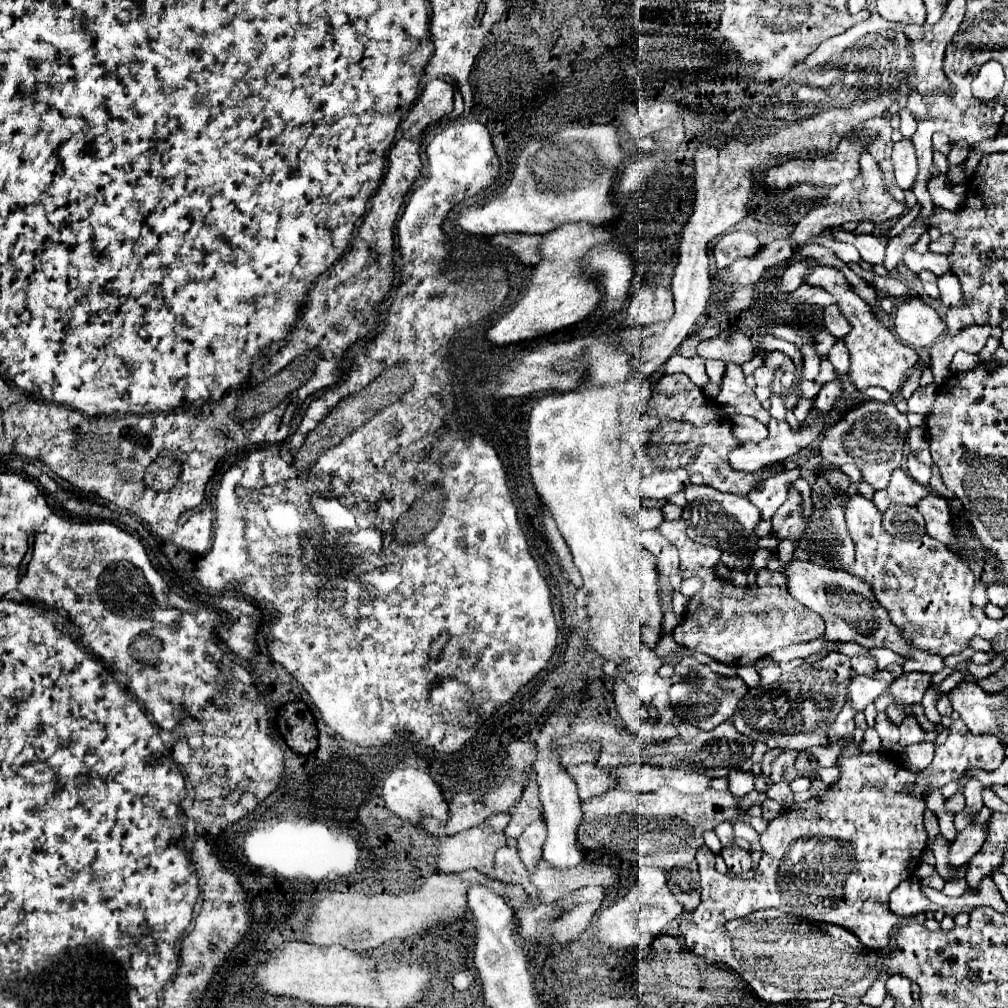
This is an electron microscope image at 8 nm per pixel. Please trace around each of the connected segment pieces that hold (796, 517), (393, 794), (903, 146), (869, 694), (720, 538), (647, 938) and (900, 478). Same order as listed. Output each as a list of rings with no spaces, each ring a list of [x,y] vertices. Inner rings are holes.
[[[792,488],[790,494],[788,494],[786,504],[782,504],[776,510],[776,514],[772,518],[772,530],[778,532],[780,538],[786,538],[786,536],[798,538],[798,536],[802,536],[804,520],[800,518],[800,500],[802,500],[800,492],[796,492]]]
[[[398,768],[394,770],[386,782],[384,782],[384,788],[382,788],[382,796],[384,796],[384,802],[386,806],[398,814],[402,820],[410,822],[412,826],[420,826],[422,824],[422,818],[424,816],[430,816],[430,818],[436,818],[440,820],[442,824],[450,818],[450,812],[448,812],[448,804],[442,796],[442,790],[438,788],[438,784],[422,770],[416,770],[416,768]]]
[[[902,138],[900,142],[894,144],[892,162],[894,162],[894,168],[896,168],[896,182],[898,182],[898,186],[902,190],[912,188],[912,184],[916,180],[916,172],[918,172],[918,162],[916,162],[912,140]]]
[[[890,664],[882,672],[876,672],[876,676],[854,676],[850,684],[852,708],[856,712],[862,712],[900,674],[902,674],[902,668],[898,664]]]
[[[692,486],[686,488],[686,508],[684,508],[684,522],[688,526],[688,536],[700,544],[720,548],[722,552],[746,552],[754,550],[758,536],[754,534],[754,528],[760,522],[760,510],[742,496],[732,496],[726,492],[720,492],[712,486]]]
[[[640,868],[638,880],[632,886],[632,890],[620,898],[618,902],[610,904],[608,908],[602,906],[596,914],[596,928],[598,938],[614,948],[648,948],[654,940],[654,936],[660,934],[660,930],[670,924],[674,918],[678,918],[684,912],[684,904],[674,898],[674,894],[668,890],[668,878],[666,872],[660,868]]]
[[[898,468],[894,474],[892,474],[892,480],[890,480],[890,486],[884,488],[884,490],[878,490],[874,494],[874,504],[878,506],[880,512],[888,510],[890,506],[896,506],[896,504],[906,504],[906,506],[916,506],[922,498],[926,498],[930,494],[930,490],[922,484],[916,484],[902,468]]]

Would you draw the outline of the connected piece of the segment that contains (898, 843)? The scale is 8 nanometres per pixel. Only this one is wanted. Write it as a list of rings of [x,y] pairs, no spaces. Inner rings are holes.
[[[962,720],[952,722],[946,744],[940,744],[934,748],[932,764],[918,774],[912,774],[902,764],[902,760],[894,754],[890,754],[890,758],[878,752],[858,754],[856,744],[850,744],[842,752],[842,758],[838,760],[838,766],[842,768],[840,780],[832,784],[822,798],[814,798],[800,806],[794,804],[786,812],[786,816],[770,822],[768,830],[760,836],[764,854],[756,868],[754,878],[746,880],[742,876],[720,874],[714,868],[712,858],[700,862],[702,902],[692,914],[694,924],[704,930],[714,930],[716,926],[722,926],[734,918],[744,918],[750,912],[756,912],[762,908],[784,908],[784,912],[796,912],[796,916],[804,916],[804,920],[838,924],[854,932],[858,940],[864,944],[864,948],[868,950],[886,948],[894,928],[898,926],[898,916],[888,908],[888,896],[902,880],[910,878],[916,872],[920,864],[920,854],[928,842],[926,828],[924,828],[926,792],[942,788],[948,782],[960,780],[970,768],[992,772],[1002,764],[1002,760],[1004,760],[1004,744],[994,734],[984,734],[984,736],[972,734]],[[830,842],[832,842],[832,864],[824,862],[824,858],[830,860],[828,858]]]

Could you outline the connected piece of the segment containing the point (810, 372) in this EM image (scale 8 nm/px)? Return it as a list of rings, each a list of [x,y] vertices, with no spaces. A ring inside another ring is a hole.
[[[808,344],[806,348],[802,348],[802,354],[804,354],[804,368],[802,368],[802,374],[804,374],[804,378],[814,380],[814,378],[818,376],[818,372],[820,372],[820,358],[816,356],[812,344]]]

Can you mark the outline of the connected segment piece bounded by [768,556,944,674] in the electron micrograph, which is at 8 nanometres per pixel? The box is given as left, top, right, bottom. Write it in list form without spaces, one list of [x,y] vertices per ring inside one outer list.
[[[774,556],[768,558],[768,570],[784,570],[788,574],[788,592],[804,606],[818,610],[818,614],[826,622],[826,634],[824,634],[826,640],[830,640],[830,642],[852,640],[868,650],[888,648],[888,650],[906,658],[906,662],[902,664],[904,672],[912,672],[912,670],[922,672],[924,670],[924,672],[936,674],[944,668],[944,660],[940,660],[940,656],[932,656],[930,652],[914,648],[910,644],[910,640],[902,634],[902,630],[890,620],[888,612],[882,606],[870,604],[876,598],[874,598],[872,586],[866,580],[862,580],[846,570],[832,570],[828,566],[820,566],[814,562],[794,560],[792,564],[782,566],[782,562]]]

